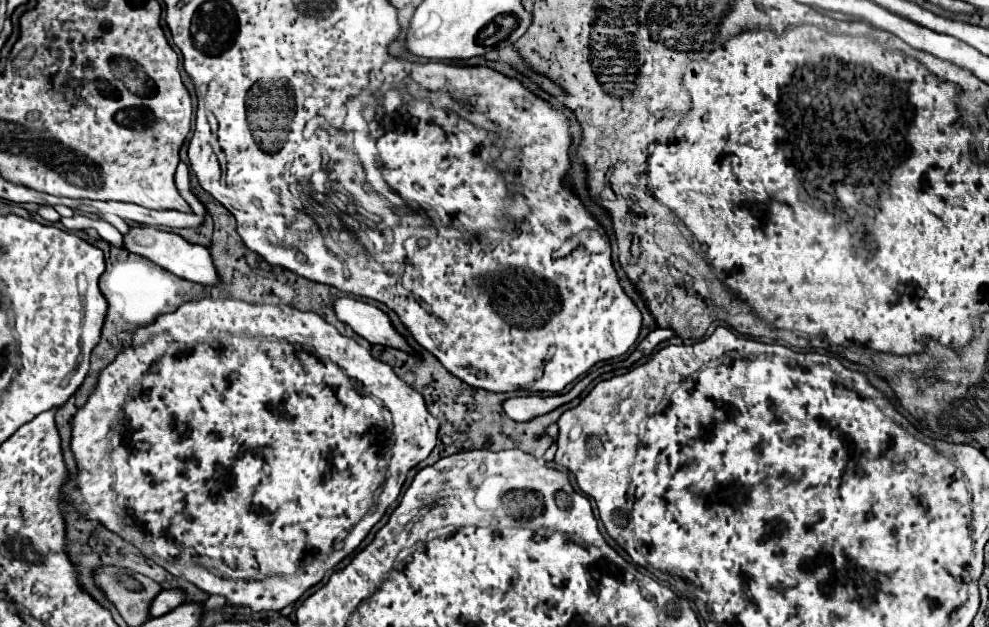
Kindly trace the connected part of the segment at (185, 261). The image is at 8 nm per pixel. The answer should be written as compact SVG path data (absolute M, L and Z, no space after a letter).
M131 226L129 232L123 236L123 248L159 264L161 268L173 272L179 278L185 278L185 280L191 280L191 282L197 282L203 286L211 286L211 284L219 282L215 266L211 264L209 250L205 246L187 242L183 236L179 236L175 232L157 230L153 226Z

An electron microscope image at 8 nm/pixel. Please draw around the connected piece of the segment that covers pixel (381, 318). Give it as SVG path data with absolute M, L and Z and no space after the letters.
M341 296L333 302L335 314L341 322L351 326L361 338L365 338L371 344L383 344L383 346L393 346L405 352L413 352L407 342L395 332L391 320L387 318L385 312L379 308L355 300L351 296Z

